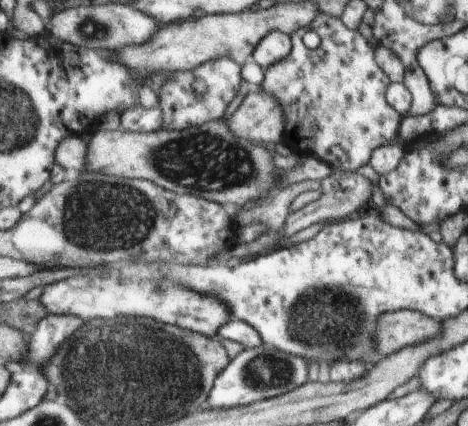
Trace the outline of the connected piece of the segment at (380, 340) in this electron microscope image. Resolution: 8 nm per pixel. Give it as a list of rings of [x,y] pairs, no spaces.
[[[401,309],[380,315],[376,324],[374,349],[390,356],[399,349],[442,335],[442,323],[416,310]]]

